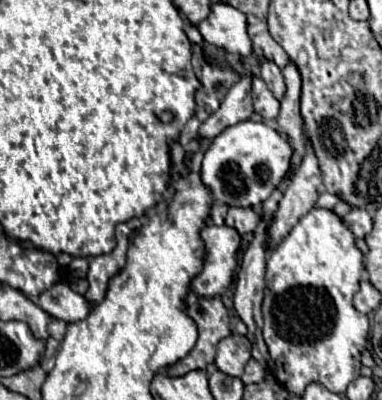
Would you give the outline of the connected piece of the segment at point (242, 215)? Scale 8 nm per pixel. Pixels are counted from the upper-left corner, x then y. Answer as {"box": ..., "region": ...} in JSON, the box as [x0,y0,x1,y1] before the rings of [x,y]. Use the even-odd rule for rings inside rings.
{"box":[225,206,261,234],"region":[[[247,206],[247,208],[229,208],[227,218],[225,218],[225,224],[235,228],[239,234],[253,232],[259,222],[261,222],[261,214],[257,214],[251,206]]]}

